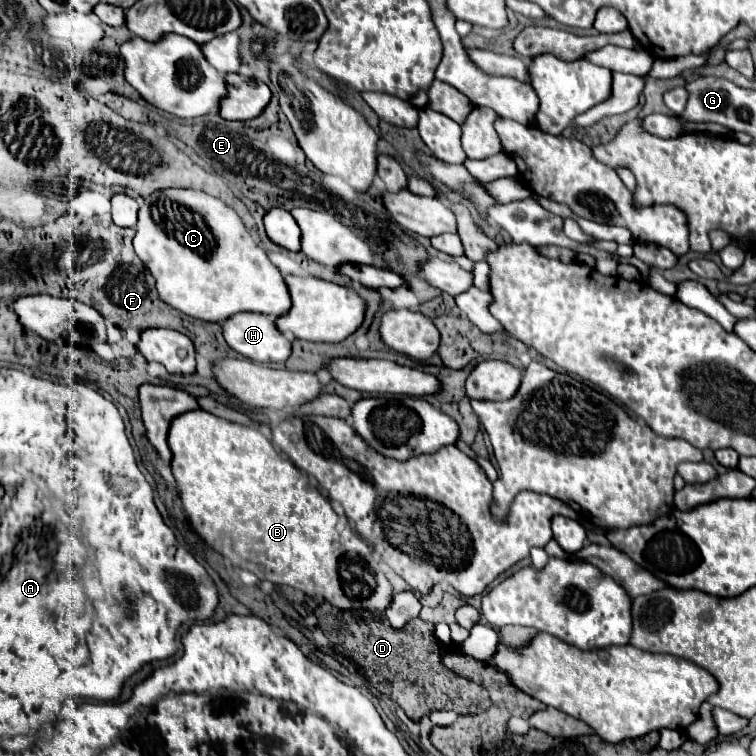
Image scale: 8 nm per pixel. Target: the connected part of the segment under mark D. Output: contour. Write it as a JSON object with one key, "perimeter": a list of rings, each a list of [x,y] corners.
{"perimeter":[[[328,602],[320,604],[314,610],[314,616],[318,618],[318,626],[326,634],[326,638],[330,642],[342,642],[344,654],[360,670],[368,672],[368,674],[364,674],[366,680],[374,688],[376,688],[376,682],[380,682],[380,692],[390,694],[400,704],[400,708],[406,712],[406,716],[410,716],[414,722],[418,722],[424,714],[428,714],[432,710],[454,710],[458,714],[480,714],[490,708],[490,696],[482,686],[456,676],[440,662],[440,644],[434,638],[432,624],[416,618],[410,624],[406,624],[404,628],[394,630],[394,628],[390,628],[390,622],[382,614],[374,614],[370,610],[338,610],[338,608],[330,606]]]}

